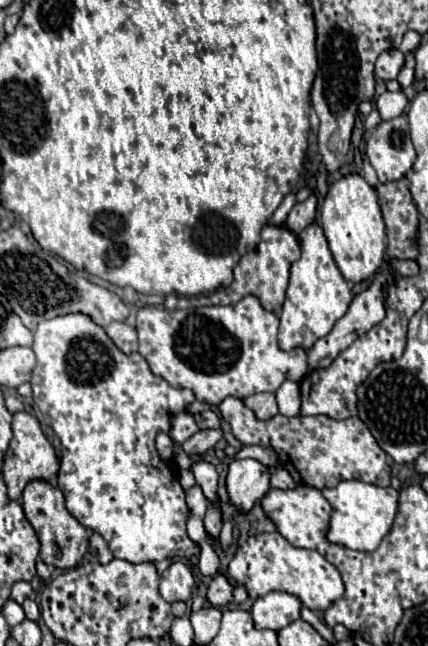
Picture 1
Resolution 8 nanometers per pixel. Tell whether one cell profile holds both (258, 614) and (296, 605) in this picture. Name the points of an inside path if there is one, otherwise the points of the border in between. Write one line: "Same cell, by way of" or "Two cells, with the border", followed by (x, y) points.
Same cell, by way of (259, 607)

